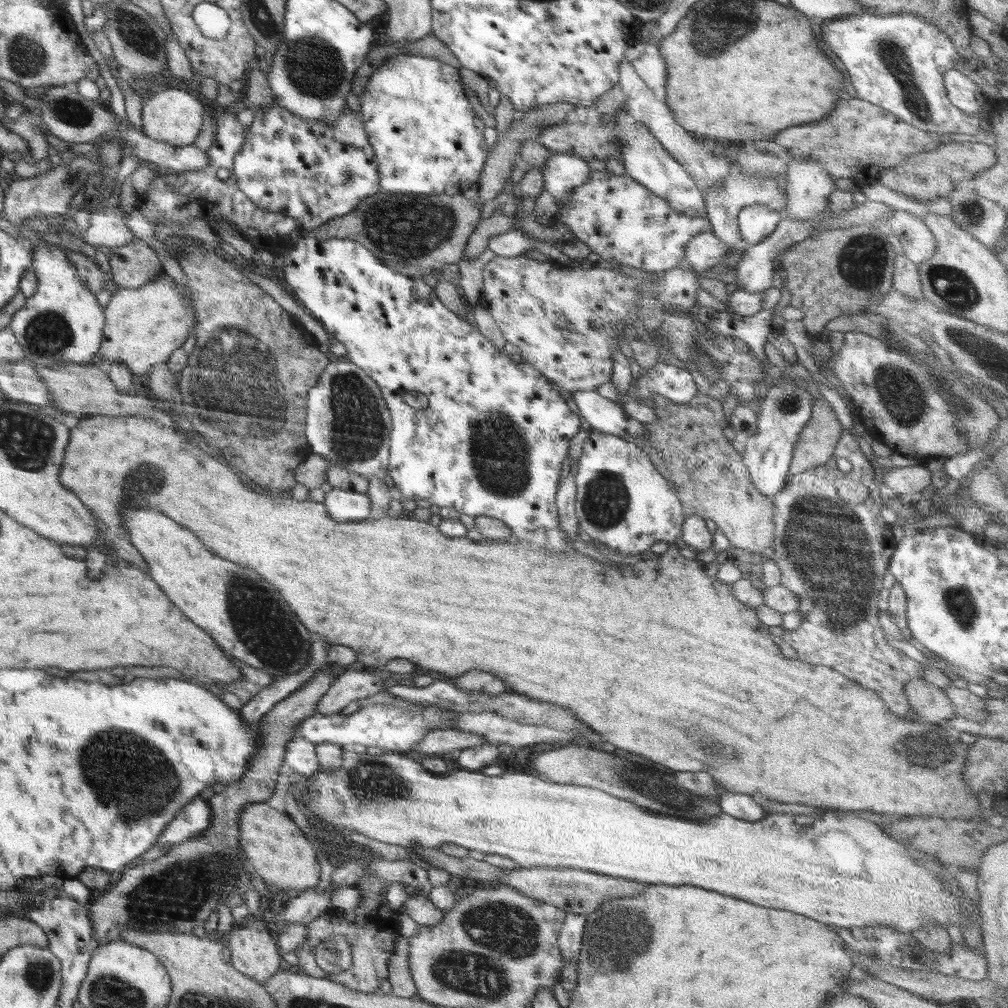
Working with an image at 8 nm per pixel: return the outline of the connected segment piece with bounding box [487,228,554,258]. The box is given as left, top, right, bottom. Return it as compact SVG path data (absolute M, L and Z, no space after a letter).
M514 228L493 236L489 240L487 248L497 255L514 258L516 256L524 256L531 248L540 252L550 252L552 245L554 244L546 244L545 241L535 239Z

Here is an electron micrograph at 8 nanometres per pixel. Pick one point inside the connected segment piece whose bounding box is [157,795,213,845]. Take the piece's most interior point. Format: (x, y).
(196, 816)

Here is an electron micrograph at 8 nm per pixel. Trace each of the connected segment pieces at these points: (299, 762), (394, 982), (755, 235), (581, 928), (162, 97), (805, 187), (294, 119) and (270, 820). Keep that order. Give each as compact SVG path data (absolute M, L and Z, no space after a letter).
M295 736L288 742L284 760L287 771L298 772L304 779L318 771L319 762L315 745L302 737Z
M400 936L395 942L395 950L390 957L388 981L392 985L392 994L402 998L412 998L417 988L409 969L409 940Z
M767 204L745 206L737 215L737 224L743 241L755 245L763 241L782 220L783 216Z
M568 913L557 936L557 943L563 958L563 966L579 960L581 945L586 930L584 914Z
M171 87L153 93L144 103L141 112L143 133L154 140L177 147L192 144L202 128L204 112L203 103L185 91L184 87Z
M792 160L787 166L787 212L784 216L804 220L822 213L829 206L829 196L836 189L831 174L814 160Z
M275 100L273 105L255 108L252 124L246 128L244 142L236 153L232 173L238 188L262 210L291 216L299 222L299 230L312 230L325 222L352 212L365 198L380 189L378 164L367 132L356 112L346 107L335 125L306 120L293 115Z
M265 802L247 804L239 816L239 842L251 870L267 885L298 892L317 888L321 876L316 855L318 847L310 844L286 812L279 812Z

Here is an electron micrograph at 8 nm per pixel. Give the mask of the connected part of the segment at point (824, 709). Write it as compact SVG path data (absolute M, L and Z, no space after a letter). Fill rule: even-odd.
M93 415L80 419L76 428L72 428L71 444L66 450L61 467L61 483L76 493L88 510L102 519L106 526L123 527L119 510L130 508L158 508L178 524L189 528L211 551L218 556L231 560L240 566L256 570L264 580L284 594L284 600L292 606L300 622L315 633L319 639L330 645L344 645L353 648L357 654L356 666L378 668L395 658L405 658L416 664L418 671L435 671L450 677L457 677L464 672L480 668L499 676L508 686L508 690L526 695L534 700L543 700L553 705L570 709L584 724L600 734L606 747L618 747L622 750L639 754L674 771L707 772L714 782L720 784L720 790L729 790L738 794L755 795L760 793L769 799L786 804L805 804L824 810L872 810L872 812L890 812L890 814L940 814L944 818L966 818L978 812L978 800L972 796L971 786L962 778L961 768L965 765L968 746L956 736L948 736L948 728L933 723L918 723L915 720L900 718L884 710L885 702L868 688L858 686L856 682L844 678L840 672L824 666L810 666L798 660L788 660L780 654L777 640L768 628L756 616L756 610L741 603L734 595L731 584L720 582L714 575L706 575L703 565L694 559L678 554L676 546L662 554L624 568L606 566L596 559L582 553L557 553L533 545L526 541L507 543L500 541L474 541L464 537L450 537L442 534L437 526L406 516L382 516L361 521L336 522L329 517L326 507L311 500L297 502L288 494L274 494L260 491L250 485L233 468L222 466L216 458L204 454L192 446L180 432L163 425L160 421L135 416ZM902 736L906 738L902 750L906 758L894 752L896 742Z

